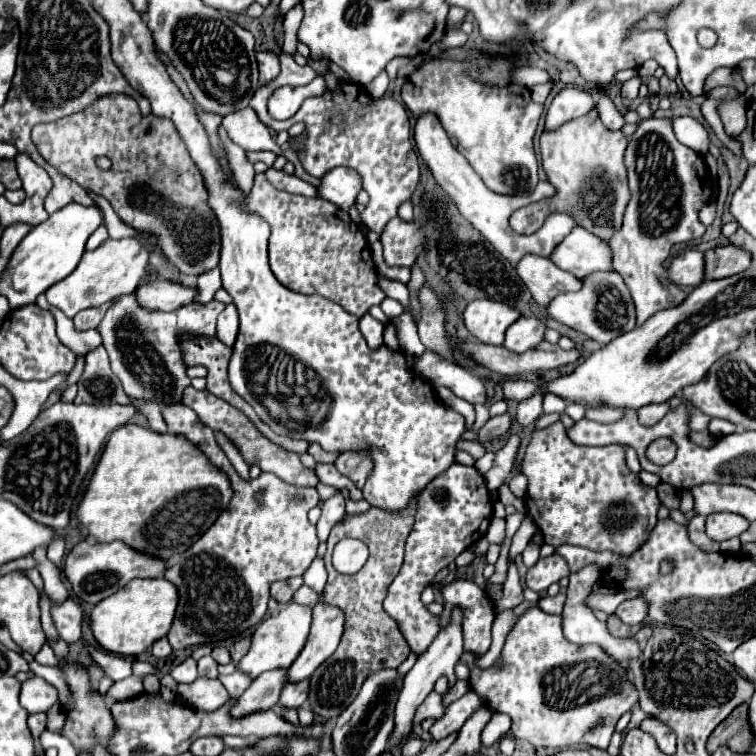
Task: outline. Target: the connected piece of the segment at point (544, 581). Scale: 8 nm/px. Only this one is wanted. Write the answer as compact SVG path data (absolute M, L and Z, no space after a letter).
M560 555L540 557L536 567L530 567L526 573L526 585L534 591L544 591L552 583L558 583L558 579L568 577L568 563Z

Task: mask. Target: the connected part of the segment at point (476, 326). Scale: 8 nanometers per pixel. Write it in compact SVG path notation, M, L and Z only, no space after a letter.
M476 299L464 309L466 329L480 341L490 345L502 345L506 329L518 321L522 313L506 303Z

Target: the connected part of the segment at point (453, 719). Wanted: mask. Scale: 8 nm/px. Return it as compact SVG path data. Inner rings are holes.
M468 691L464 697L460 697L458 701L454 701L450 707L446 707L444 715L440 719L434 721L434 725L430 727L430 733L436 741L452 735L452 733L458 733L462 729L462 725L466 723L466 719L484 705L484 701L474 693L474 691Z

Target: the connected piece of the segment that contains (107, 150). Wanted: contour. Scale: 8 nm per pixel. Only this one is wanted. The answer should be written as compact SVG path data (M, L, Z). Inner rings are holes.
M112 93L112 95L98 97L94 103L90 103L90 107L86 107L80 113L68 115L54 123L36 125L32 129L32 141L38 153L50 165L54 165L58 171L68 175L80 187L90 189L102 195L104 199L108 199L112 209L124 223L128 223L136 231L154 231L154 235L160 239L162 253L168 257L172 265L180 269L180 273L198 277L200 273L218 265L220 227L216 223L216 217L212 215L212 209L206 203L208 193L202 175L198 167L192 163L188 149L184 147L172 121L154 115L142 117L138 103L132 97L124 93ZM98 155L106 155L112 161L112 167L108 171L98 169L98 165L94 163Z

